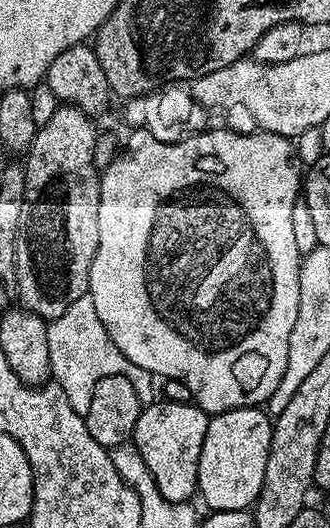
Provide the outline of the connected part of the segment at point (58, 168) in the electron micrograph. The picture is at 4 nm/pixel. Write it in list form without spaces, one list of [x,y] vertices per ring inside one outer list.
[[[61,104],[51,117],[51,122],[38,127],[33,144],[27,149],[27,155],[23,160],[25,169],[25,200],[23,202],[23,218],[19,222],[17,231],[17,290],[16,295],[21,296],[20,307],[41,316],[46,322],[59,318],[59,314],[65,313],[71,305],[79,302],[89,291],[89,275],[91,274],[91,262],[95,258],[95,250],[99,246],[99,198],[101,197],[101,178],[95,158],[95,146],[99,129],[93,125],[94,117],[84,112],[73,104]]]

